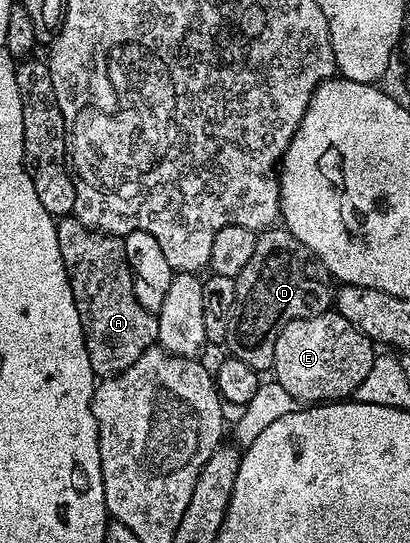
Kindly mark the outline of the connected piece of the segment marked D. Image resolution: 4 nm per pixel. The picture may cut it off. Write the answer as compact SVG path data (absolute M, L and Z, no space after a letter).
M283 226L263 229L257 235L250 262L242 266L234 279L236 293L228 319L226 348L231 355L261 374L272 367L274 342L278 334L282 334L282 326L297 318L310 318L327 312L334 304L333 289L328 289L329 281L322 275L316 257Z

